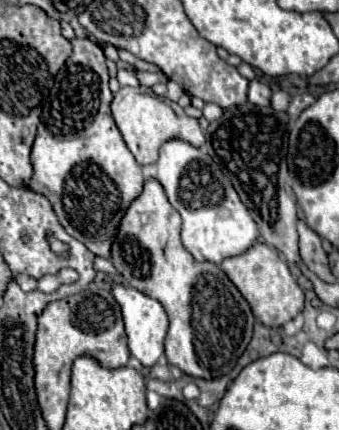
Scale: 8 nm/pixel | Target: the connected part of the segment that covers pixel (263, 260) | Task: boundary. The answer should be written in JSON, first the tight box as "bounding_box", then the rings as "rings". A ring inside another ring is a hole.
{"bounding_box":[222,243,304,329],"rings":[[[264,243],[252,245],[246,253],[228,257],[222,261],[222,269],[228,275],[228,279],[240,289],[242,297],[248,301],[254,317],[272,329],[282,327],[284,323],[292,321],[298,313],[304,309],[304,291],[292,277],[286,261],[280,257],[280,253]]]}

